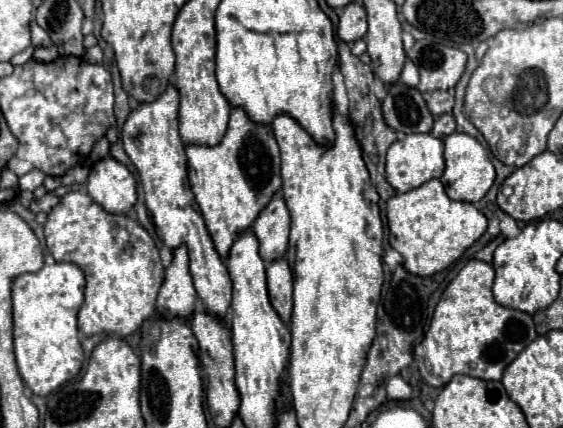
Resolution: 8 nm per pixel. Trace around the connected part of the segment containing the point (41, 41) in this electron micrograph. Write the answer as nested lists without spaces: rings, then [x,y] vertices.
[[[32,21],[32,45],[34,47],[52,47],[48,33],[42,27],[38,27],[36,21]]]

